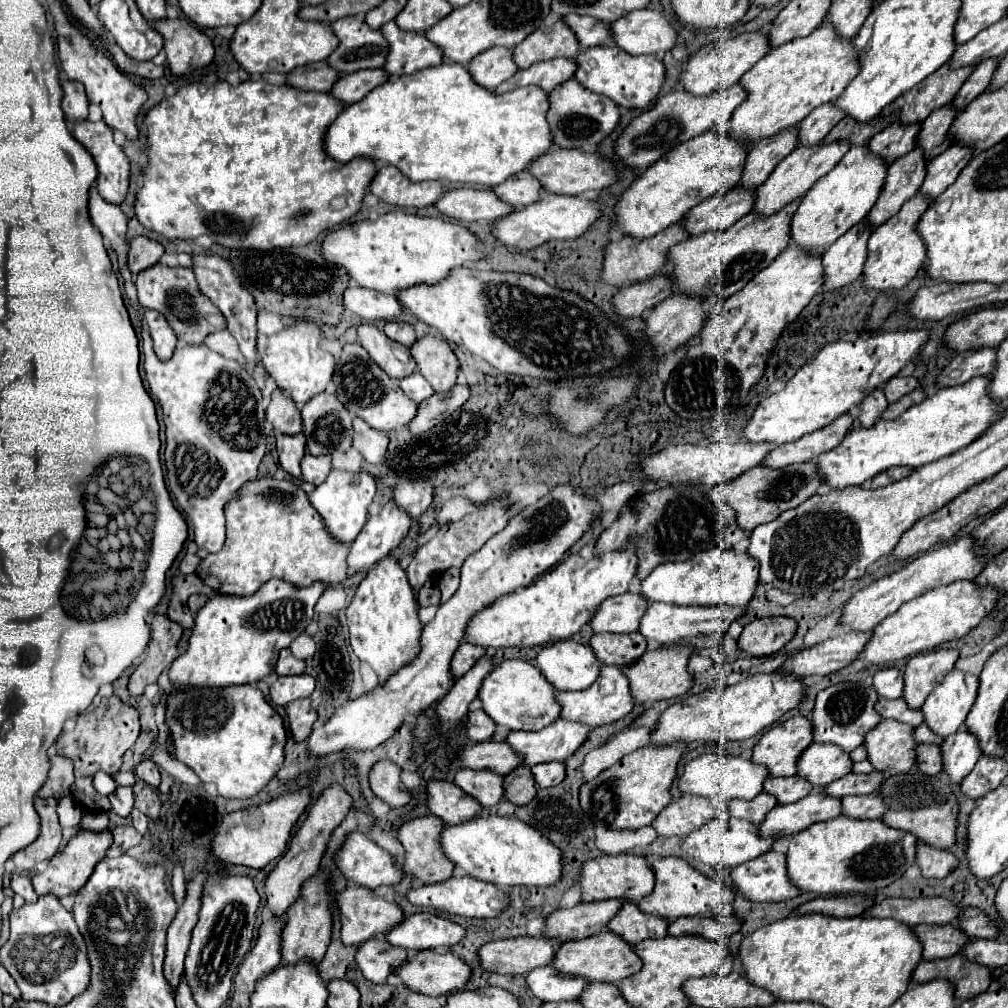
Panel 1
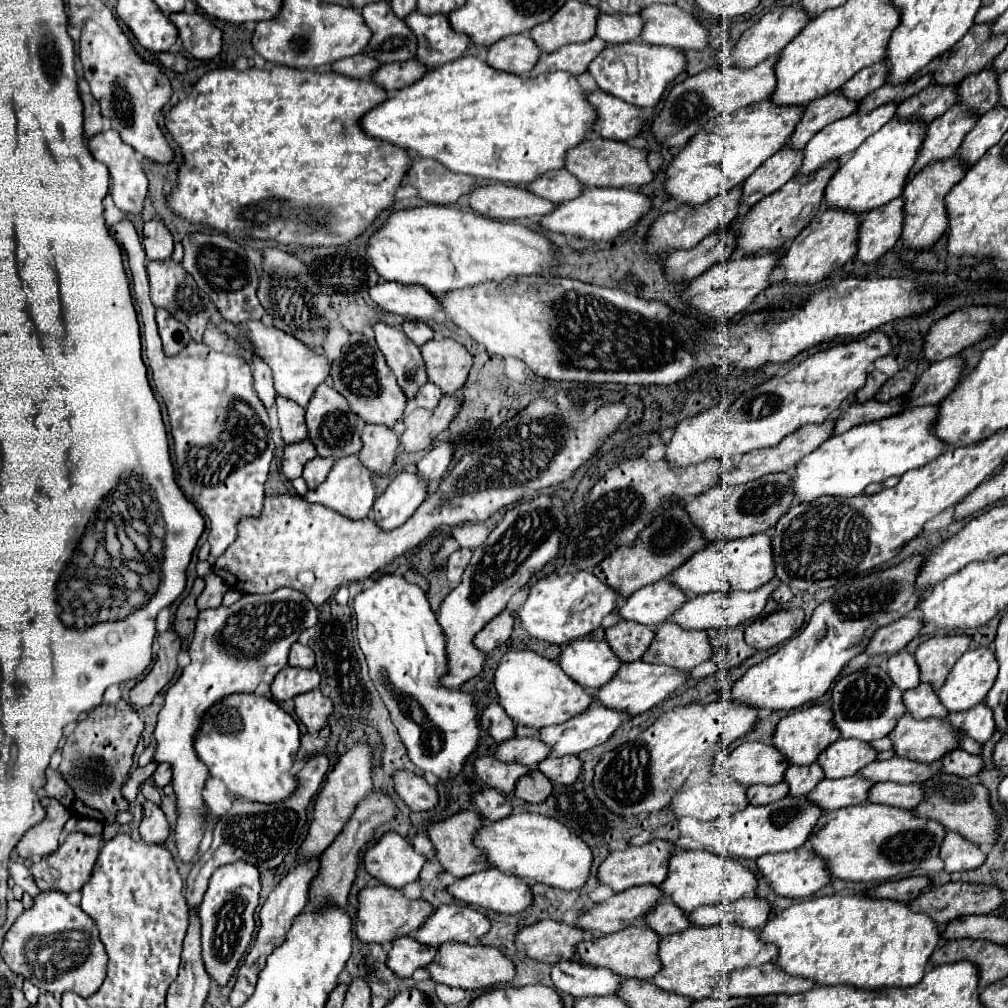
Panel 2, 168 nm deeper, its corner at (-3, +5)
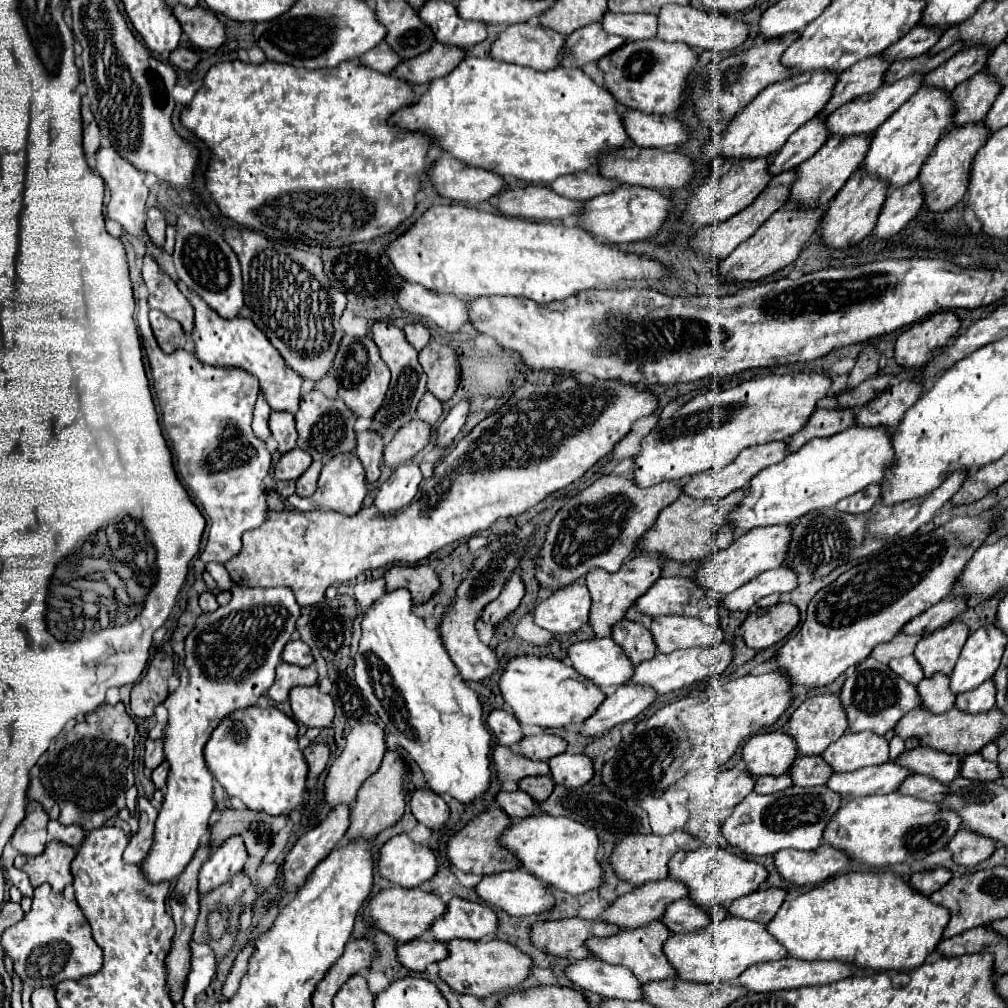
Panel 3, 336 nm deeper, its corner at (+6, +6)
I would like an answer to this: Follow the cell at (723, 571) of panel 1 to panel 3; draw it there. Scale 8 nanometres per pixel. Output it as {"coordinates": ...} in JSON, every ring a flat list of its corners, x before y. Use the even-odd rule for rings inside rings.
{"coordinates":[[786,524,762,526,756,530,750,530,750,532,742,534,740,538,736,538,726,550,718,550,716,554,704,558,704,562,700,562,700,566,694,574,694,582,702,590,714,590,718,596,730,594,736,588,750,582,752,578,760,576,762,572,778,568,786,558,788,542,790,542,790,528]]}

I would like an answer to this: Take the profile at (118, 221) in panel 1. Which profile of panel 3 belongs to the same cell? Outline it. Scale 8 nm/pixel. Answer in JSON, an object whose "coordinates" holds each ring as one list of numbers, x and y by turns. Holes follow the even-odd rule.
{"coordinates":[[138,300,138,328,142,336,142,344,148,348,148,364,152,370,154,378,154,390,158,396,158,406,162,412,162,426,172,442,172,450,176,456,176,468,178,474,188,488,190,496,204,508,206,516,212,520,210,532,208,532,208,542,204,552,200,554,202,562,228,562,234,554,238,554,242,542,244,530,256,528,264,522,266,518,266,486,264,486,264,476,270,470,270,452,266,450,264,442,256,438,252,430,252,410,256,402,256,394,260,390,260,384,252,374,246,370,236,370,236,368,220,368,220,366,208,366,202,364,194,352,186,350,176,350,174,354,164,354,150,330,148,324,148,306,146,300]]}

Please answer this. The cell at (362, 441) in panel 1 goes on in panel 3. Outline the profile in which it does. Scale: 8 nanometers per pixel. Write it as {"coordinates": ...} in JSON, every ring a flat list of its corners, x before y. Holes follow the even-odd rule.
{"coordinates":[[364,430,356,436,358,446,356,446,356,456,360,458,364,470,366,470,366,480,376,482,380,476,380,464,382,464,382,450,384,450,384,440,380,434,372,434,372,430]]}

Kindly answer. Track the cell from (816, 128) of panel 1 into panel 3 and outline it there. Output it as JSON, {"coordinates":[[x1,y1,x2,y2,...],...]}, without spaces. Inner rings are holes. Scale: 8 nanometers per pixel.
{"coordinates":[[922,24,912,28,904,38,900,38,900,42,888,46,888,50,882,52,882,58,886,62,898,62,904,58,918,58,920,54,926,54,940,38,942,34,938,30,930,30,924,28]]}

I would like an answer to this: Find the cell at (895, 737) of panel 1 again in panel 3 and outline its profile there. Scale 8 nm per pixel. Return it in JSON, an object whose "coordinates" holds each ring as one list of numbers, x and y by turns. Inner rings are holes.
{"coordinates":[[916,708,912,712,908,712,904,718,900,718,900,722,896,724,894,732,896,736,900,736,902,740,908,738,918,738,922,746,932,746,934,750,946,750,946,754,974,754,980,752,980,748,988,742,992,742,1000,730,1002,730,1002,718,1004,714,1000,714,998,708,986,712,986,714,964,714,958,708,948,710,946,714,932,714,924,708]]}

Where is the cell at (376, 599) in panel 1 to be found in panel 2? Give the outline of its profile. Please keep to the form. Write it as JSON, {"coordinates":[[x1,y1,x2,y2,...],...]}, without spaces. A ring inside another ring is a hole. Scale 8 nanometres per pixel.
{"coordinates":[[381,575,371,589,355,597,353,609,357,615,357,639,367,657,371,681,391,713,409,759,437,779,453,779,479,747,481,729,473,695,441,683,441,677,449,671,445,633,425,593,403,577]]}

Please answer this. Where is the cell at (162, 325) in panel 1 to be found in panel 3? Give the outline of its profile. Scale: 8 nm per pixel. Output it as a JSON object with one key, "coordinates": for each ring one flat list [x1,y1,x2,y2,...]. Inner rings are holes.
{"coordinates":[[150,310,150,324,162,352,170,354,184,346,184,330,176,320,168,318,160,310]]}

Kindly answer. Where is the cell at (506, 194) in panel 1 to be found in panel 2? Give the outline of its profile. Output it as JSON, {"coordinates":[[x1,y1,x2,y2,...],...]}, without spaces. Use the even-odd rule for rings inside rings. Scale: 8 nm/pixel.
{"coordinates":[[561,169,561,171,551,171,549,175,543,175,541,179,537,179,537,183,529,183,527,189,553,203,563,203,581,195,583,185,573,173,569,173,567,169]]}

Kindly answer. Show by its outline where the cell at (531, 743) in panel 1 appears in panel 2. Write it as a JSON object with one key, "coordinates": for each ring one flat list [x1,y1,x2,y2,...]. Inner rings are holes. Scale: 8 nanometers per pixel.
{"coordinates":[[593,705,587,711,575,715,573,719,569,719,563,725,553,725,553,727,545,727,539,731,537,737,541,737,543,743,553,747,553,755,563,757,563,755,579,755,585,749,597,747,601,743,605,743,619,727,623,721,631,719,631,715,627,711,619,711,619,709,611,709,605,705]]}

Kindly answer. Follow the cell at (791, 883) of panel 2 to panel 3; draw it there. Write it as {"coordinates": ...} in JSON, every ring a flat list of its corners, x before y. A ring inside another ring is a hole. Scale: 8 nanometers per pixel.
{"coordinates":[[820,844,816,850,780,850,774,854,774,866,780,876,796,886,816,886,848,866,850,858,834,850,830,844]]}

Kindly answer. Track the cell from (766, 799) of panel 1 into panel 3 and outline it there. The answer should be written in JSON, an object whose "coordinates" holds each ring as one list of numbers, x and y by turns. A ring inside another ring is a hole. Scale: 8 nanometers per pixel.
{"coordinates":[[788,774,784,776,758,776,756,784,754,784,754,792,758,794,772,794,772,792,780,792,792,786,792,780]]}

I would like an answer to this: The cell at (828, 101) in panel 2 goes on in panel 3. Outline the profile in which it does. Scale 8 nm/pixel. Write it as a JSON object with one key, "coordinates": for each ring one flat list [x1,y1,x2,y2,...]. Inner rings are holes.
{"coordinates":[[880,56,866,58,864,62,856,62,854,66,844,70,834,84,828,104,822,108,822,112,818,116,826,118,828,114,832,114,836,108,844,106,846,102,852,102,854,98,858,98,862,94,876,92,882,86,880,78,884,76,886,70,888,70,888,62,884,62]]}

